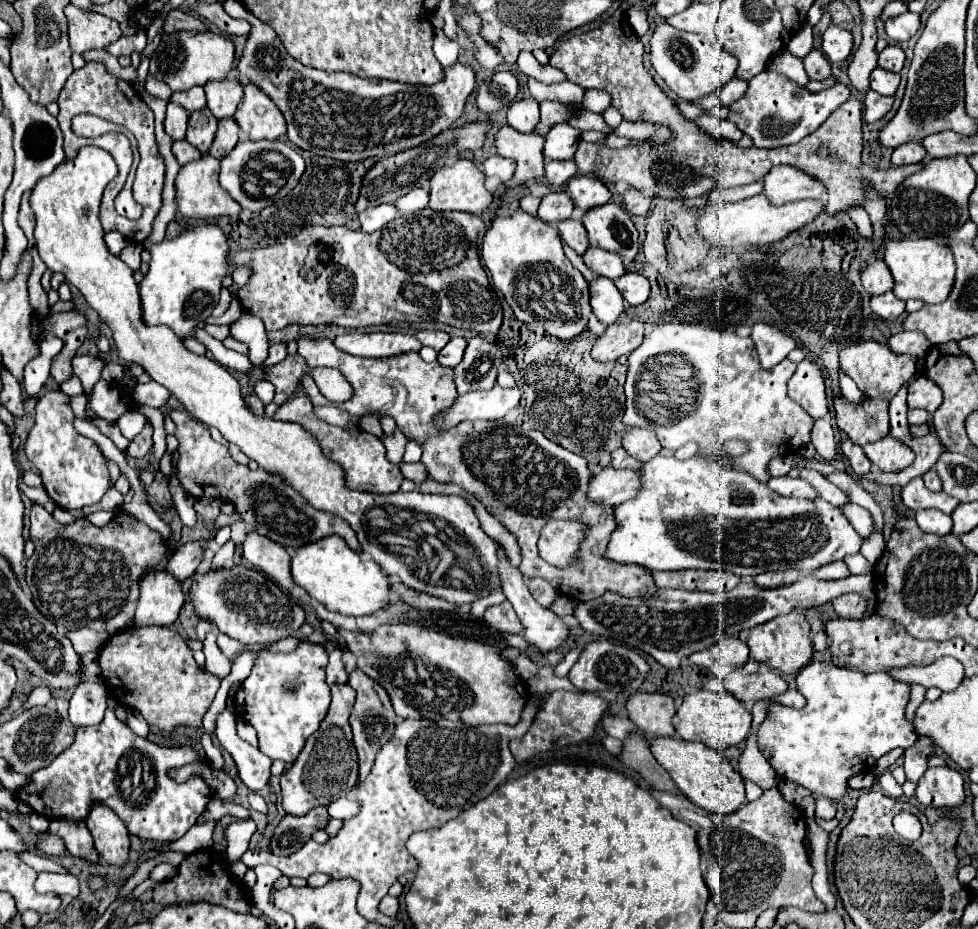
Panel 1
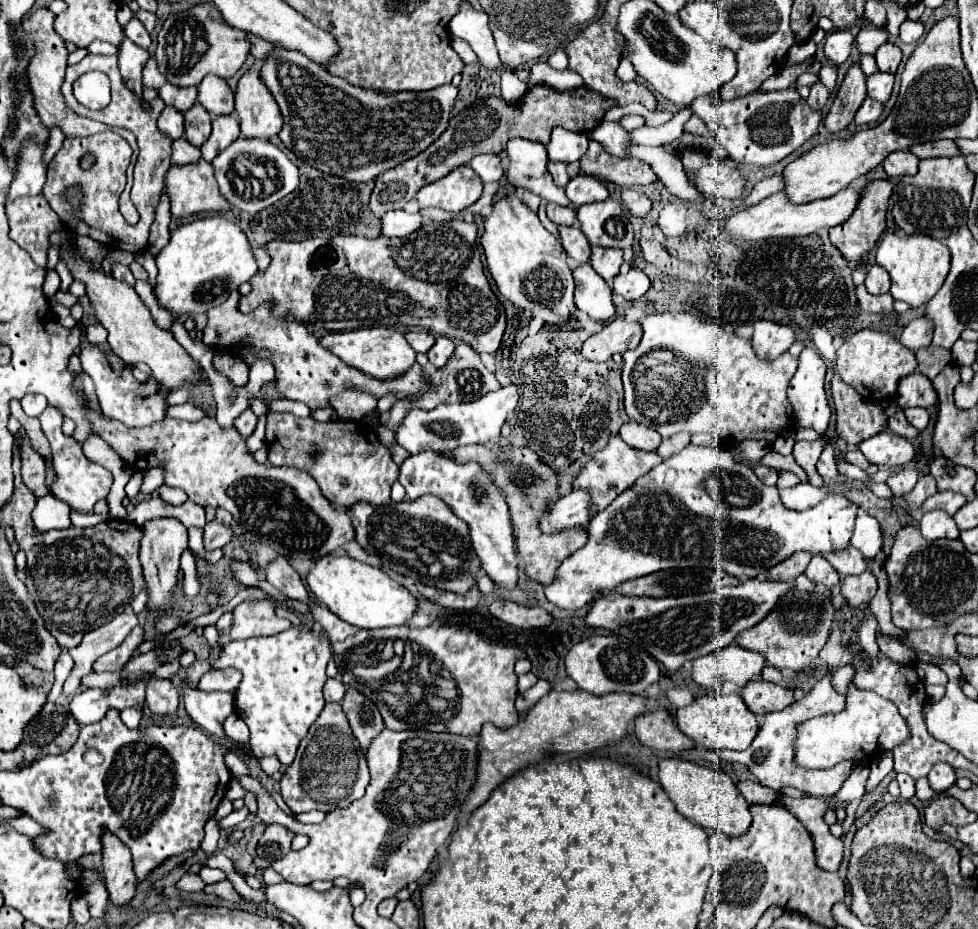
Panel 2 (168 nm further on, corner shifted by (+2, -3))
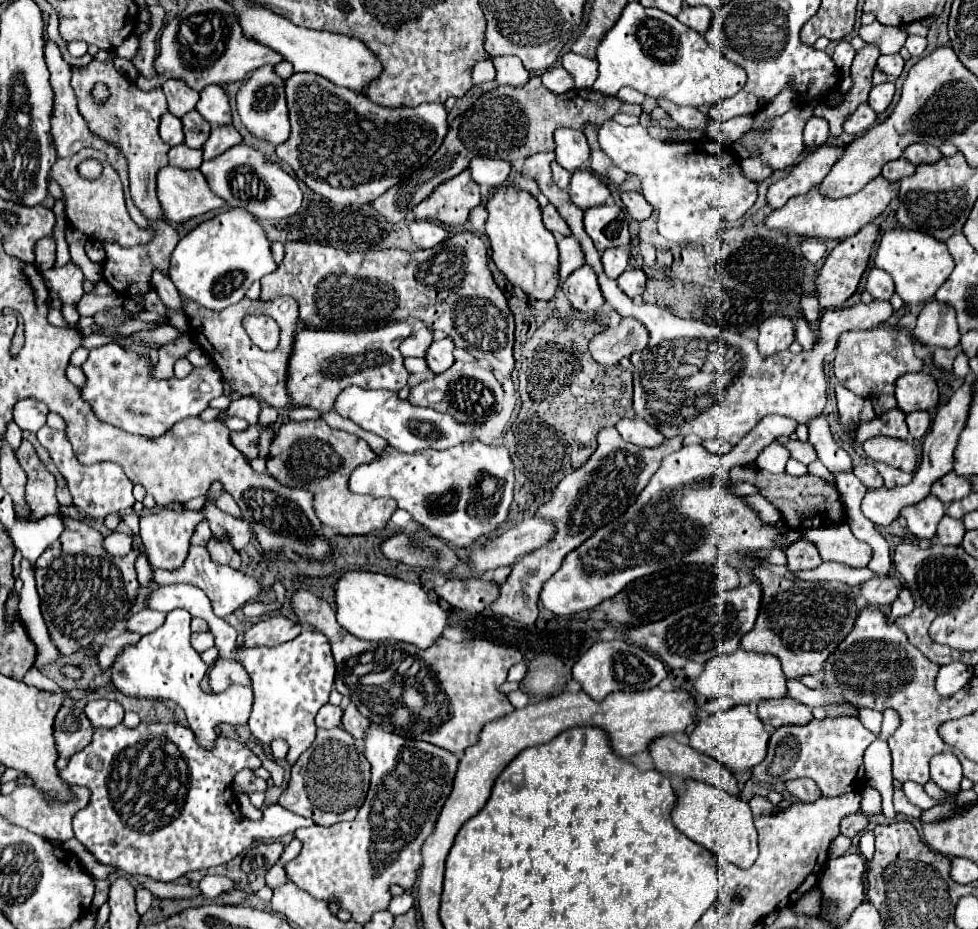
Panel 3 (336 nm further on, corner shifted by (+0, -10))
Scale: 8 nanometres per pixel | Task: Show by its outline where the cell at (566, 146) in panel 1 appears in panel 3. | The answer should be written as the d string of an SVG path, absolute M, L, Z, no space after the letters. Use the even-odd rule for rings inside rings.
M559 128L555 132L555 144L557 144L557 162L565 170L577 170L587 158L589 158L589 144L581 130L573 128Z

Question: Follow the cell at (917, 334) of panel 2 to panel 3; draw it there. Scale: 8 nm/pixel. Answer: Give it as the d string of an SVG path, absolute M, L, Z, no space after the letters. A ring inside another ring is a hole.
M931 300L923 306L913 338L917 342L923 342L927 346L943 346L943 348L955 348L959 344L959 332L957 332L957 316L953 314L953 308Z

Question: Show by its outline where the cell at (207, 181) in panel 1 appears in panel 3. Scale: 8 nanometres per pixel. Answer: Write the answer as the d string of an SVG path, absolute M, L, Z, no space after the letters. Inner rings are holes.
M163 166L157 172L157 198L169 222L185 222L193 216L199 216L223 206L223 200L211 192L211 188L207 186L207 180L199 170L181 170L173 166Z

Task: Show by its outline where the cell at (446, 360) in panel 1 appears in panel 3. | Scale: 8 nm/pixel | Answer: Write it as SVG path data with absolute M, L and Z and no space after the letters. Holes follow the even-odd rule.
M441 338L441 340L435 340L427 354L425 354L425 360L427 360L427 366L433 370L433 374L441 374L445 372L451 364L453 364L453 340L451 338Z

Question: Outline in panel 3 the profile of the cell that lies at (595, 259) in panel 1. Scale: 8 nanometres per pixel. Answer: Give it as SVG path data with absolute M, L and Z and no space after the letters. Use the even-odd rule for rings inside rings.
M625 248L603 250L603 266L605 274L615 280L627 268L627 250Z

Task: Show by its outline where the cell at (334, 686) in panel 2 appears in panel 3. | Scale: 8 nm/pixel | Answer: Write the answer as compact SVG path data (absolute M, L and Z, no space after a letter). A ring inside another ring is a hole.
M325 704L319 710L319 714L315 718L315 724L317 724L317 728L335 728L335 726L341 724L341 714L343 714L343 710L339 706Z

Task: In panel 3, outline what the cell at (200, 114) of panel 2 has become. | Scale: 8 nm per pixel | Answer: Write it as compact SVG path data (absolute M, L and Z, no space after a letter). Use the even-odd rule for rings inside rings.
M191 110L181 118L183 122L183 134L185 134L185 144L189 148L201 148L205 140L209 138L209 122L203 120L203 116L197 110Z

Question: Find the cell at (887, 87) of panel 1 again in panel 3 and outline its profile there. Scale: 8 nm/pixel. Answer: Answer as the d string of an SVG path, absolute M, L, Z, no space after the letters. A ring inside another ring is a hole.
M885 82L885 84L879 84L879 86L873 86L871 94L869 94L869 106L881 114L885 112L885 108L891 104L893 100L893 92L895 92L895 84L893 82Z

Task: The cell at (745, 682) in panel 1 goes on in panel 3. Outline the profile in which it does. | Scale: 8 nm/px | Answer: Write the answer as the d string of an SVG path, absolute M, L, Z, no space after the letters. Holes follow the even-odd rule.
M781 698L781 700L765 700L759 704L759 718L767 728L777 726L805 726L813 720L811 708L793 700L793 698Z

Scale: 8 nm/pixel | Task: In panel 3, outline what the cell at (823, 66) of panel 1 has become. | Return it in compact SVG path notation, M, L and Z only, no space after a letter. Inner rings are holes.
M813 116L807 126L805 126L805 150L807 152L813 152L817 150L819 146L823 146L829 138L829 126L827 126L827 120L823 118L817 118Z

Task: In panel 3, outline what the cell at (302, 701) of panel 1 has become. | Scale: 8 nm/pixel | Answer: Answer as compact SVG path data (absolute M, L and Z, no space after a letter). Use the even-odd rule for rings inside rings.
M189 584L163 586L147 594L145 606L165 614L175 608L185 608L189 610L191 616L199 616L207 620L209 630L215 636L215 646L219 648L221 658L239 660L251 678L255 702L249 718L249 728L259 744L269 744L275 738L283 738L289 744L289 754L287 754L289 764L293 764L311 746L315 738L315 716L319 708L327 704L329 692L335 682L335 662L331 656L331 644L321 632L305 630L295 640L289 640L273 648L259 646L259 648L237 650L235 628L211 612L209 598L195 586Z

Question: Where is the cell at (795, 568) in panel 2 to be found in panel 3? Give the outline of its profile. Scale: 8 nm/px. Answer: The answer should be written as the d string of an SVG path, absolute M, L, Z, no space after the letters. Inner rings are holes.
M797 540L793 542L787 550L787 560L789 560L789 570L791 572L799 572L799 570L811 570L817 568L823 560L819 556L819 550L815 544L811 544L809 540Z

